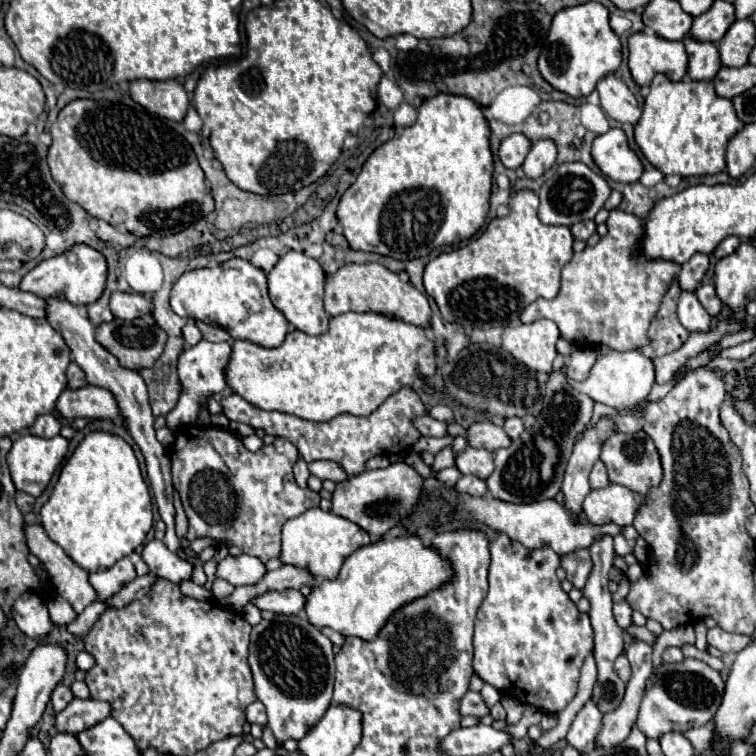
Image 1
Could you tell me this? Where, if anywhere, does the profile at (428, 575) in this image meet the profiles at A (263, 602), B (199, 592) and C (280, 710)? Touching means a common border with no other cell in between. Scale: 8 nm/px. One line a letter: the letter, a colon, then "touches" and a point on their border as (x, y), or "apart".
A: touches (305, 603)
B: apart
C: touches (310, 621)

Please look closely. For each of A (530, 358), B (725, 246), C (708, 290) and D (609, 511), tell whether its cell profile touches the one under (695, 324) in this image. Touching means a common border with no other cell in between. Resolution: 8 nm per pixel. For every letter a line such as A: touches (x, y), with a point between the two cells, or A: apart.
A: apart
B: apart
C: touches (703, 305)
D: apart

